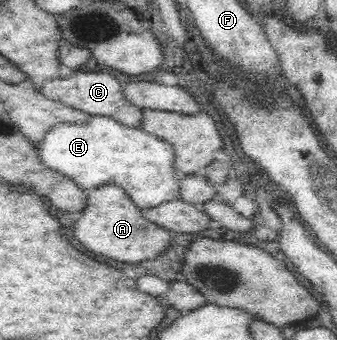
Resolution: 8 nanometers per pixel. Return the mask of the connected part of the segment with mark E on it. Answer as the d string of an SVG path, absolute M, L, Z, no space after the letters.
M94 115L88 126L64 124L52 128L40 144L40 153L46 165L66 172L66 175L78 180L82 188L93 191L108 184L118 184L144 210L180 200L182 196L182 175L174 164L176 147L162 137L144 129L130 128L109 117Z

